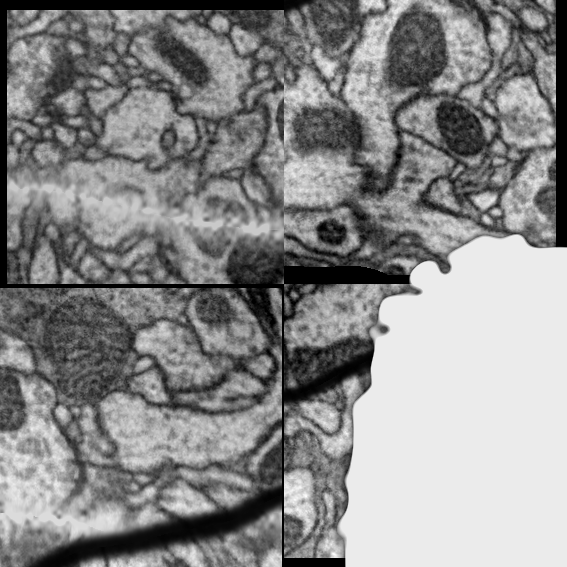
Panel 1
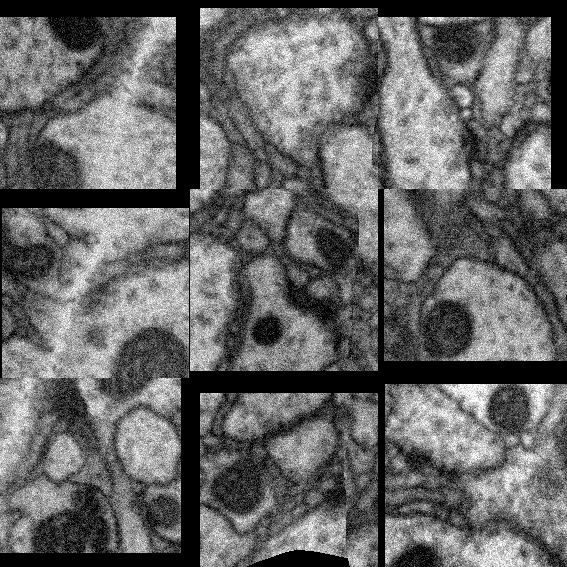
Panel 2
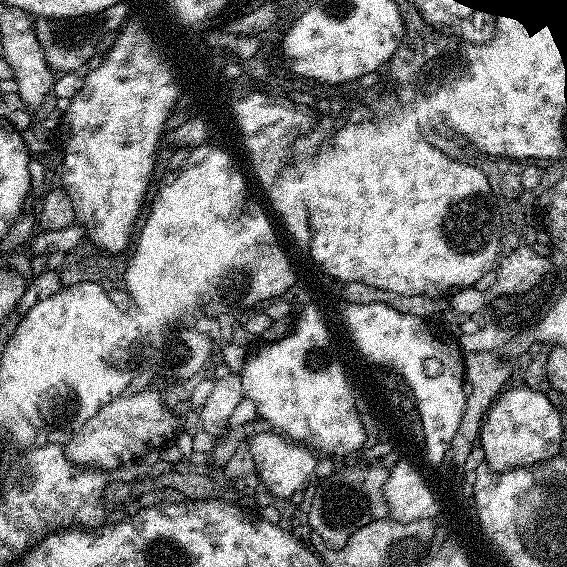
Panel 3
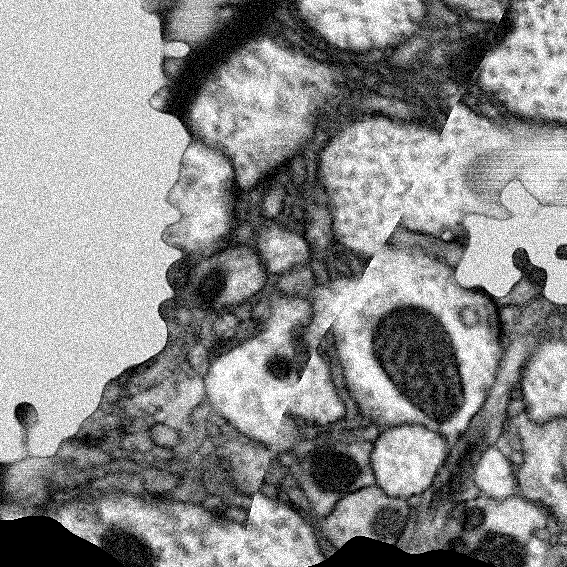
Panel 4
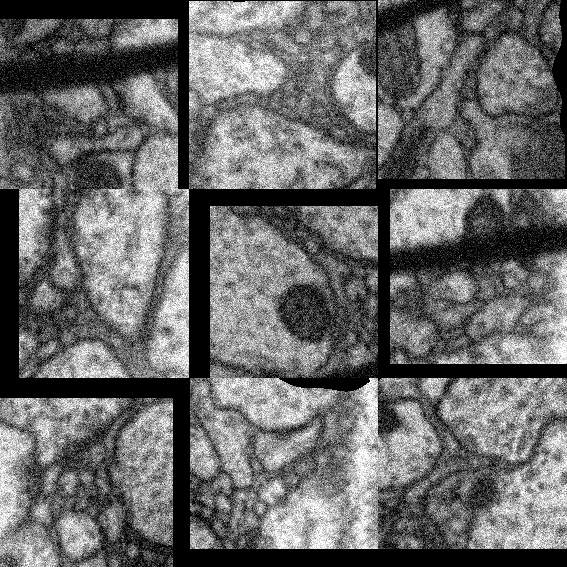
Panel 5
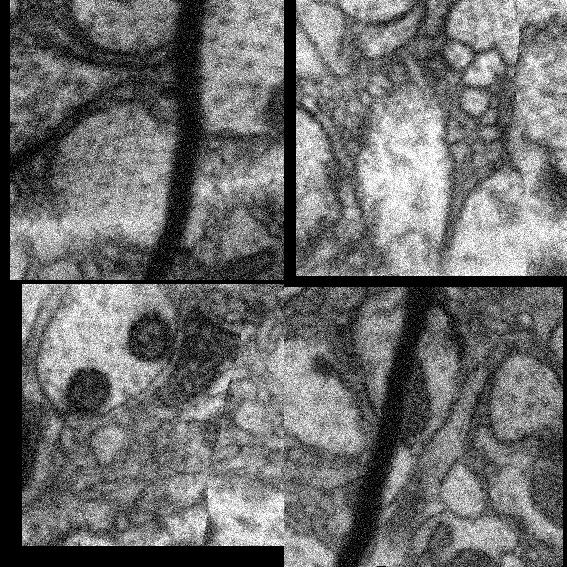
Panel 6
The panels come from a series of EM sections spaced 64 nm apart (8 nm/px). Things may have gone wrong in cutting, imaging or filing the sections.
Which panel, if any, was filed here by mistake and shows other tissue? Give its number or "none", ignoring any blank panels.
1

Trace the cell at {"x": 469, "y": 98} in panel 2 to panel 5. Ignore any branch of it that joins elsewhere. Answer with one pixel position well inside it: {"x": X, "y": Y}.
{"x": 274, "y": 492}

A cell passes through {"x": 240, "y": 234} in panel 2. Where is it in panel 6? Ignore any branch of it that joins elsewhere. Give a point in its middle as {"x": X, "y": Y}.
{"x": 347, "y": 291}

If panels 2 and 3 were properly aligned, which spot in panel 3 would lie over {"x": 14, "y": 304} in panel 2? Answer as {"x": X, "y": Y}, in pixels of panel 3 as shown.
{"x": 528, "y": 352}

